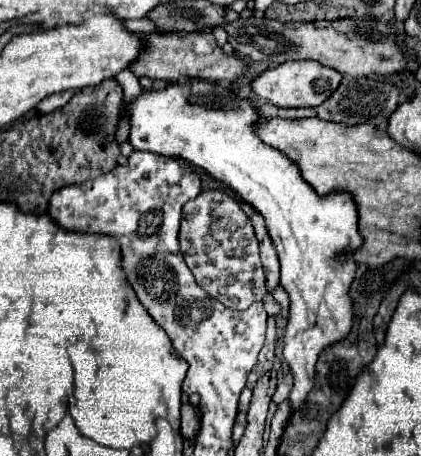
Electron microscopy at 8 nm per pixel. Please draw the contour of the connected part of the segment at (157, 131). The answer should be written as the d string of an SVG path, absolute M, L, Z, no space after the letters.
M188 79L186 83L170 83L168 87L164 89L150 89L150 91L142 91L132 103L124 103L124 111L122 111L122 117L130 119L130 135L128 135L128 141L134 149L138 151L152 151L152 153L158 153L158 155L164 155L164 157L176 157L176 159L182 159L186 163L190 163L192 167L198 167L202 169L210 179L218 181L220 185L224 187L230 187L244 203L252 205L264 219L266 219L266 229L268 229L268 235L278 251L278 257L280 257L280 287L288 293L290 297L290 317L288 317L288 325L286 325L286 333L284 333L284 359L286 363L290 365L290 371L294 375L294 387L292 387L292 393L290 393L290 401L292 401L292 407L298 407L298 403L302 403L302 399L306 399L306 395L310 393L310 387L314 385L314 365L318 361L318 355L322 353L322 347L330 345L330 343L336 343L338 339L346 337L350 333L350 323L352 323L352 311L350 311L350 295L346 295L346 291L350 289L350 283L354 279L354 273L356 273L356 263L350 255L346 255L346 251L356 251L362 247L364 239L362 235L358 233L358 211L356 211L356 201L354 197L348 193L348 191L332 191L332 193L326 193L326 195L318 195L304 179L302 179L302 173L300 173L300 167L288 157L284 155L282 151L276 151L274 147L266 145L258 135L256 135L256 123L260 123L264 117L260 117L260 111L258 107L250 101L250 99L242 99L238 97L234 91L218 85L218 83L206 83L202 79Z

